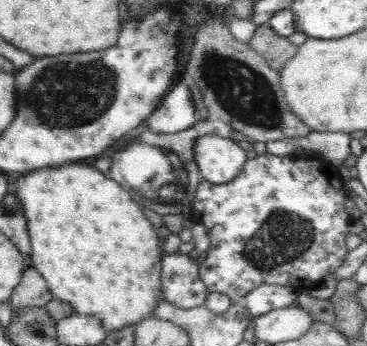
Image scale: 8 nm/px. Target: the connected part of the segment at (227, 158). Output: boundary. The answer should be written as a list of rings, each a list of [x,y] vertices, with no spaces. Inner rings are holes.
[[[201,135],[193,145],[199,177],[214,183],[233,181],[248,160],[246,151],[232,138]]]

